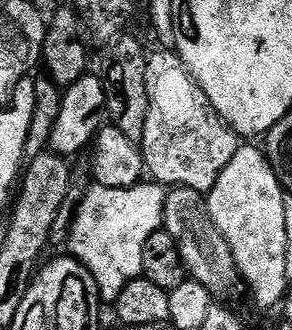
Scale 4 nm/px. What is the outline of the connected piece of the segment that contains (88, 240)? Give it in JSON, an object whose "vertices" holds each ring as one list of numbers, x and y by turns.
{"vertices":[[146,180,136,186,129,186,128,188,104,188,103,186,94,184,91,185,91,190,87,189,83,193,82,201,79,202,77,211,74,216,73,223,68,231,68,239,70,238,70,246,72,249,73,257,77,258,86,270,89,272,93,285,98,285,98,294,106,301,106,304,113,304,120,296,120,292,124,292,124,288,129,284,133,278,143,277,142,261,144,260,144,247,148,244,150,237,157,231,163,229,162,224,162,212,164,210,164,204,166,203,167,191,163,189,161,185,155,184,153,181]]}

